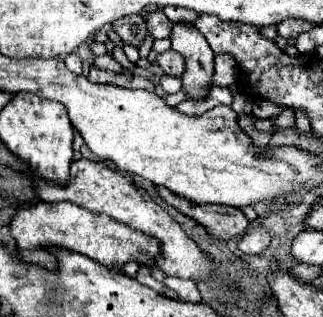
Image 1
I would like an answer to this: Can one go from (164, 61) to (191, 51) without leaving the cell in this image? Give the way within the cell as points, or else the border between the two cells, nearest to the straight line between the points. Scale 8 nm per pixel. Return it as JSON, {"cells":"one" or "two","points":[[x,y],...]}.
{"cells":"two","points":[[171,48],[174,51],[180,53],[182,57],[184,57],[185,71],[183,72],[182,78]]}

